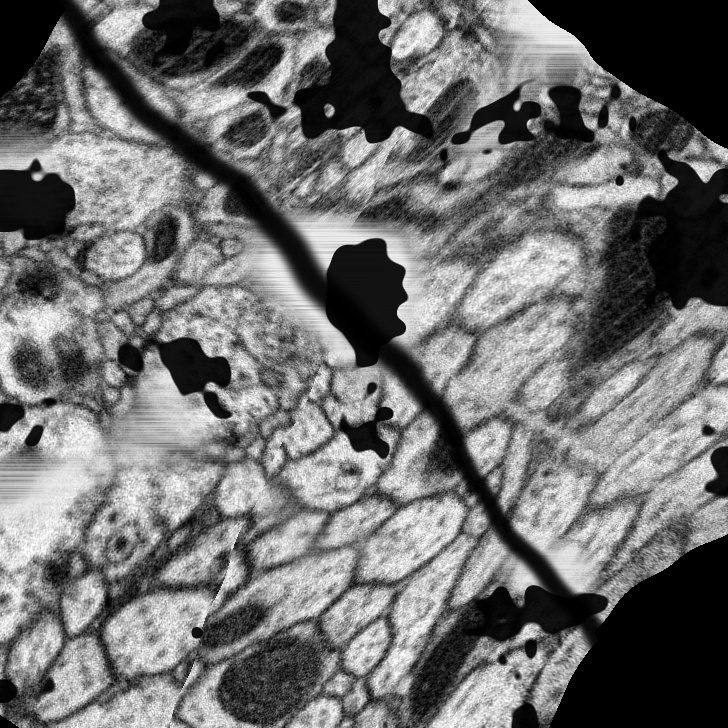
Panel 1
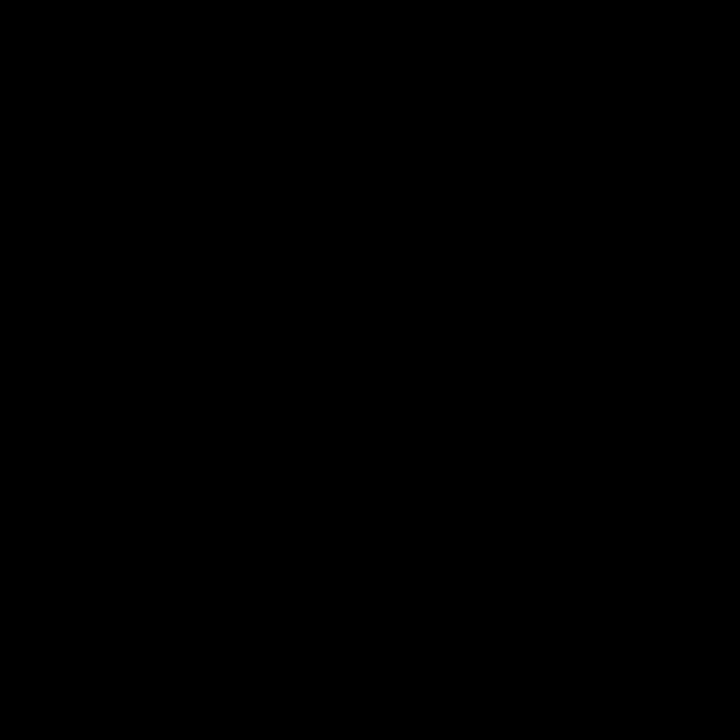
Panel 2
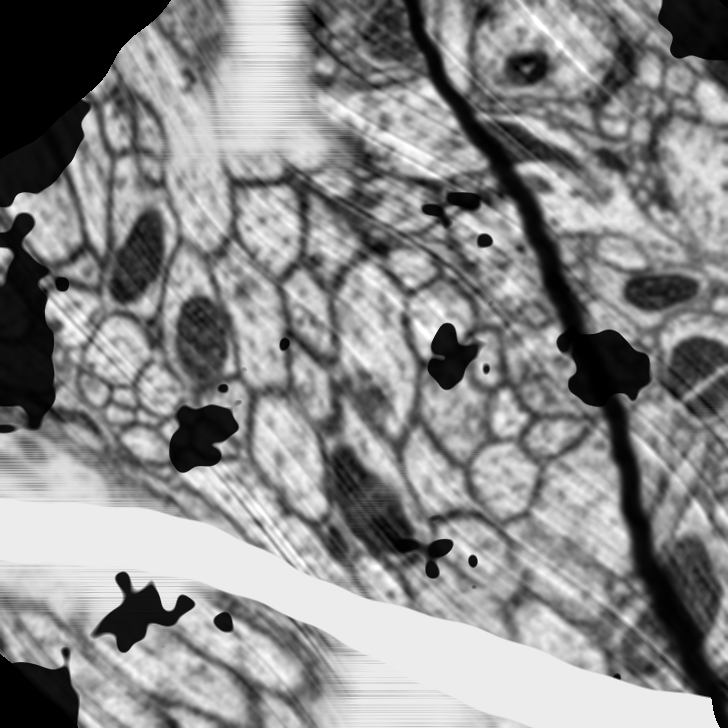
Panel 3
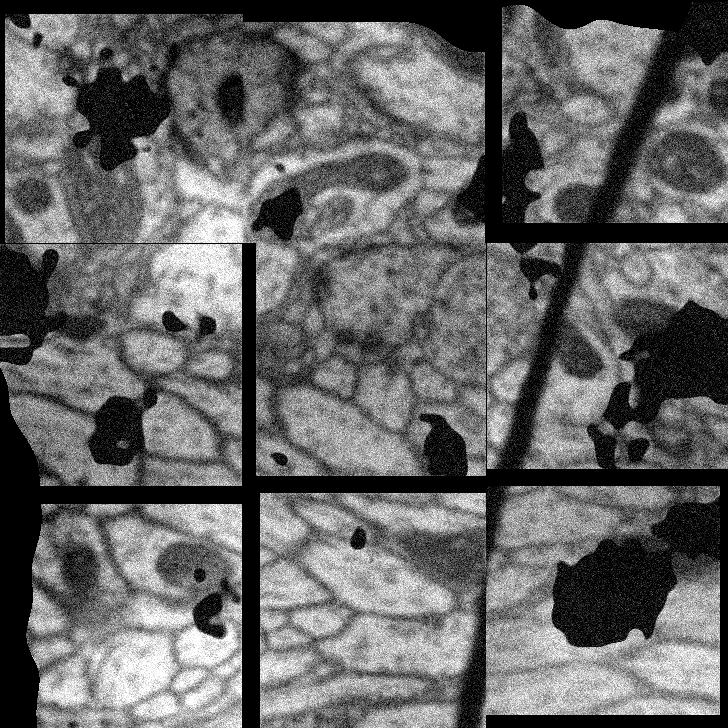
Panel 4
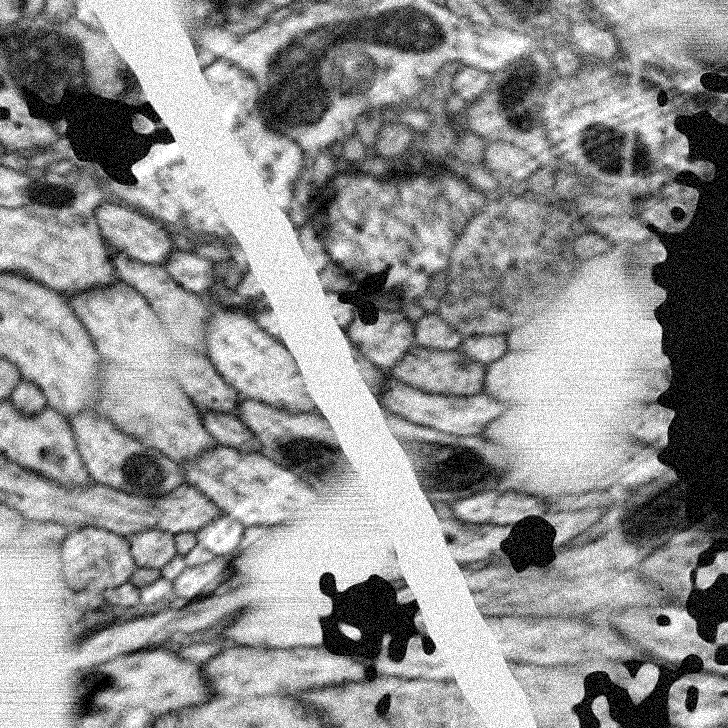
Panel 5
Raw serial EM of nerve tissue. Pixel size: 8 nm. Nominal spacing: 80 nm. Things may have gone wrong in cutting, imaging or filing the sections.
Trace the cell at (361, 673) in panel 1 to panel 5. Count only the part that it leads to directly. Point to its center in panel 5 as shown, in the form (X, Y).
(225, 534)

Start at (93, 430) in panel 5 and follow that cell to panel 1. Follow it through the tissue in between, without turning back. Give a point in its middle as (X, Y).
(253, 698)

